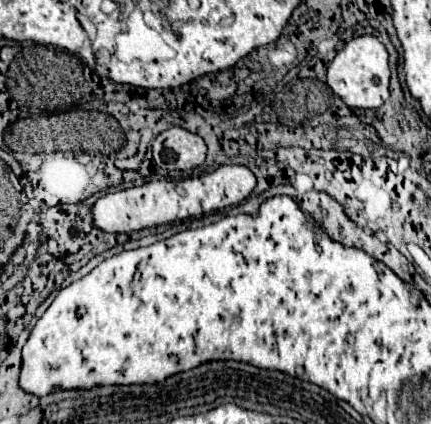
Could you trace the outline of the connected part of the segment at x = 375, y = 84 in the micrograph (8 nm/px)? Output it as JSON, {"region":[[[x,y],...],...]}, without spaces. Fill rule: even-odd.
{"region":[[[359,35],[351,39],[331,61],[327,69],[327,85],[349,105],[361,109],[377,109],[381,107],[391,91],[389,91],[389,53],[383,41],[377,35]]]}

